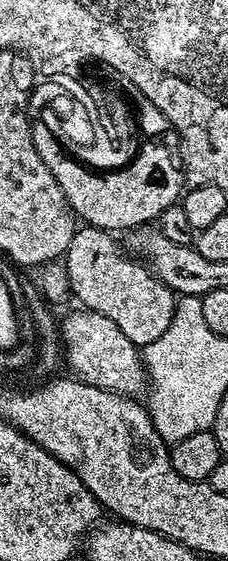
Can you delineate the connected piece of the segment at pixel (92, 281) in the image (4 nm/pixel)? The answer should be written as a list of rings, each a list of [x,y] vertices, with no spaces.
[[[82,225],[75,230],[72,237],[72,245],[68,245],[64,262],[68,269],[70,278],[70,290],[75,300],[79,299],[83,308],[91,311],[99,311],[101,315],[110,315],[122,311],[123,320],[130,319],[134,311],[146,311],[146,319],[150,323],[158,322],[158,325],[165,325],[170,322],[171,312],[174,310],[176,296],[172,289],[168,289],[164,284],[159,283],[154,277],[154,272],[147,264],[124,253],[113,234],[108,231],[101,231],[99,227]]]

